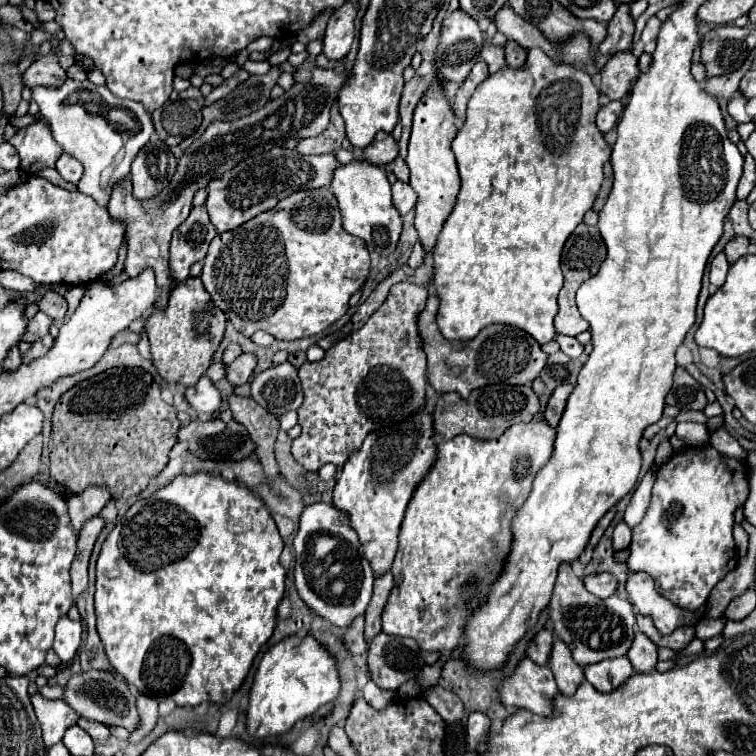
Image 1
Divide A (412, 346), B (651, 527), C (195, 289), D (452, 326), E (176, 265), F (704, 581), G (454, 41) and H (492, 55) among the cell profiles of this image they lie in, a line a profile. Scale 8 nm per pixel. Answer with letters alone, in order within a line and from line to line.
A
B F
C
D
E
G
H

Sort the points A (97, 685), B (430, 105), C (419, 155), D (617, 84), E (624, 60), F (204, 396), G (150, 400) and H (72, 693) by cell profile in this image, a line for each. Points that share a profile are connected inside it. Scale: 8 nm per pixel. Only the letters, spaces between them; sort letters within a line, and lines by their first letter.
A H
B C
D E
F
G

